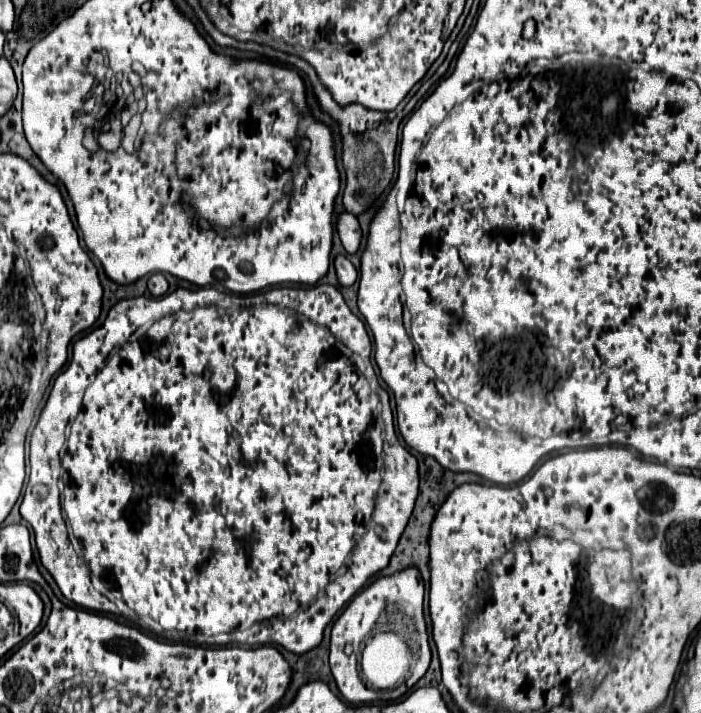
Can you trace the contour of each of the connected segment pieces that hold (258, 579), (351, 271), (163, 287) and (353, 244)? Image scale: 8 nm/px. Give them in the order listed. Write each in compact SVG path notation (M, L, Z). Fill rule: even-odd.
M323 283L323 285L315 285L315 287L305 287L305 289L301 289L301 287L299 287L299 289L297 289L297 287L277 287L277 289L271 289L271 291L265 291L265 293L255 293L255 295L229 295L229 293L227 293L227 295L225 295L225 293L221 293L221 291L217 291L217 289L213 289L213 287L209 287L209 289L199 289L199 291L187 291L187 289L177 289L177 291L173 291L173 293L171 293L171 295L165 295L165 297L161 297L161 299L147 299L147 297L135 297L135 299L125 299L125 301L119 301L119 303L117 303L117 305L115 305L115 307L113 307L113 309L111 309L111 311L109 311L109 313L107 313L107 319L105 319L105 321L103 321L103 325L101 325L101 327L97 327L97 329L93 329L93 331L91 331L91 333L87 333L87 335L85 335L85 337L81 337L81 339L77 339L77 341L75 341L75 345L73 345L73 354L72 354L72 357L71 357L71 363L69 363L69 367L67 367L67 369L65 369L65 371L63 371L63 373L59 373L59 375L57 375L57 379L55 379L55 385L53 385L53 389L51 389L51 395L49 395L49 399L47 399L47 403L45 403L45 407L43 407L43 411L41 411L41 415L39 415L39 421L37 421L37 425L35 425L35 429L33 429L33 433L31 433L31 455L29 455L29 465L31 465L31 473L29 473L29 483L27 483L27 487L25 487L25 495L23 495L23 501L22 501L22 503L21 503L21 517L23 517L23 519L25 519L25 521L27 521L27 523L29 523L29 525L31 525L31 527L33 527L33 531L35 531L35 543L37 543L37 549L39 549L39 557L41 557L41 563L43 563L43 567L45 567L45 569L47 569L47 571L49 571L49 573L51 573L51 575L53 575L53 579L55 579L55 581L57 581L57 585L59 585L59 589L61 589L61 593L63 593L63 595L65 595L65 597L67 597L67 599L69 599L69 601L73 601L73 603L77 603L77 605L81 605L81 607L85 607L85 609L93 609L93 611L101 611L101 613L113 613L113 615L121 615L121 617L125 617L125 619L127 619L127 621L131 621L131 623L137 623L137 627L141 627L141 628L142 628L142 629L143 629L143 630L145 630L145 631L153 631L153 633L155 633L155 635L157 635L157 637L165 637L165 639L173 639L173 641L181 641L181 643L215 643L215 641L217 641L217 637L221 637L221 643L231 643L231 641L235 641L235 637L237 637L237 641L241 641L241 643L247 643L247 645L249 645L249 643L251 643L251 645L281 645L281 647L285 647L285 649L287 649L287 651L293 651L293 653L299 653L299 655L301 655L301 653L307 653L307 651L311 651L311 649L313 649L313 647L317 647L317 645L319 645L319 643L321 643L321 641L323 641L323 631L325 631L325 627L327 627L327 625L329 625L329 623L331 623L331 621L333 621L333 617L335 617L335 615L337 615L337 613L339 613L339 609L341 609L341 607L343 607L343 605L345 605L345 603L347 603L347 601L349 601L349 599L351 599L351 597L353 597L353 595L355 595L355 593L357 593L357 591L359 591L359 589L361 589L361 587L363 587L363 585L365 585L365 583L367 583L367 581L369 581L369 579L371 579L371 577L373 577L373 575L375 575L375 573L379 573L379 571L381 571L381 569L385 569L385 567L387 567L387 565L389 565L389 559L391 559L391 555L393 555L393 551L395 551L395 547L397 547L397 541L399 541L399 537L401 537L401 533L403 533L403 529L405 529L405 525L407 525L407 521L409 521L409 515L411 515L411 511L413 511L413 505L415 505L415 499L417 499L417 493L419 493L419 469L417 469L417 467L419 467L419 465L417 465L417 459L415 459L415 457L413 457L413 455L411 455L411 453L410 453L410 451L409 451L409 449L408 449L408 448L407 448L407 447L406 447L406 446L405 446L405 444L404 444L404 443L402 443L402 442L401 442L401 441L393 441L393 439L391 439L391 441L387 441L387 445L385 445L385 441L383 441L383 433L385 433L385 425L387 425L387 423L389 423L389 425L393 425L393 429L395 429L395 425L394 425L394 416L393 416L393 413L392 413L392 409L391 409L391 407L390 407L390 397L389 397L389 393L388 393L388 391L387 391L387 390L386 390L386 389L385 389L385 388L383 388L383 387L381 387L381 389L379 389L379 395L377 395L377 391L375 391L375 389L373 389L373 387L371 387L371 383L369 383L369 379L367 379L367 377L365 377L365 373L363 373L363 369L369 369L369 367L371 367L371 365L372 365L372 363L371 363L371 361L370 361L370 360L371 360L371 352L372 352L372 350L373 350L373 344L372 344L372 339L371 339L371 337L370 337L370 335L369 335L369 333L368 333L368 332L367 332L367 329L366 329L366 325L365 325L365 323L364 323L364 322L363 322L363 321L362 321L362 320L361 320L361 319L359 319L359 317L357 317L357 315L353 315L353 313L351 313L351 309L349 309L349 307L347 307L347 303L345 303L345 299L343 299L343 295L341 295L341 293L339 293L339 291L337 291L337 289L335 289L335 287L333 287L333 285L325 285L325 283ZM375 436L380 436L380 437L381 437L381 438L382 438L382 442L383 442L383 446L382 446L382 451L381 451L381 452L380 452L380 453L377 453L377 454L376 454L376 457L375 457ZM369 445L371 445L371 450L372 450L372 452L373 452L373 454L374 454L374 457L375 457L375 463L374 463L374 468L375 468L375 469L371 469L371 467L373 467L373 465L369 465L369 463L365 463L365 455L369 455L369 453L367 453L367 451L369 451ZM155 479L157 479L157 507L155 507L155 503L153 503L153 501L151 501L151 499L155 499L155 497L153 497L153 495L155 495Z
M337 255L335 257L335 269L337 269L337 277L339 277L341 285L349 287L349 285L353 285L357 281L357 269L353 267L353 263L347 257Z
M161 273L151 275L151 277L149 277L149 291L151 291L151 295L155 295L155 297L165 295L165 293L167 293L167 279L165 279Z
M343 213L337 221L337 231L339 231L339 237L341 237L341 243L343 243L345 251L349 255L357 253L359 247L361 247L361 237L363 237L357 217L351 215L351 213Z

